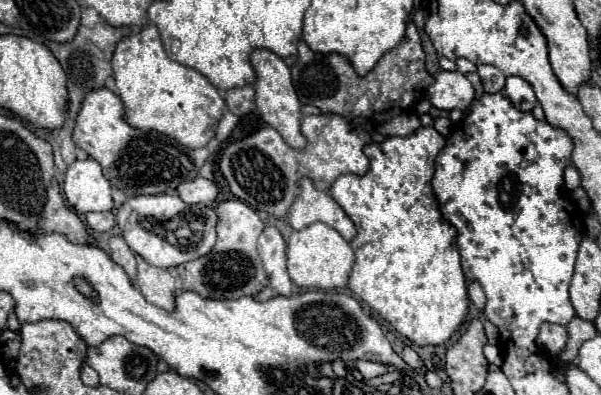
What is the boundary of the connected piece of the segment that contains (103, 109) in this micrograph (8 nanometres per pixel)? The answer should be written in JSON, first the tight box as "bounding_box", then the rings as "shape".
{"bounding_box":[72,87,210,197],"shape":[[[106,87],[94,89],[84,97],[72,133],[74,143],[102,165],[102,173],[112,187],[124,191],[128,197],[158,195],[174,191],[182,181],[198,177],[200,167],[210,157],[206,147],[188,149],[168,135],[134,129],[124,123],[122,115],[124,107],[116,93]]]}

